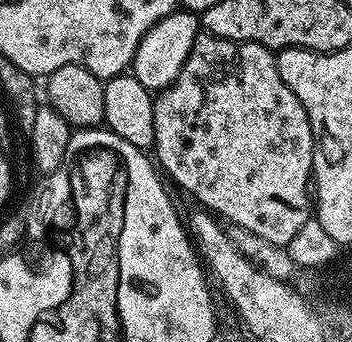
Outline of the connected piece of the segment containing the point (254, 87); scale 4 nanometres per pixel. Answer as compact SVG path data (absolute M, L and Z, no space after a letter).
M205 31L199 32L198 36L194 38L194 46L180 75L176 75L174 82L154 97L154 148L152 153L161 172L167 178L170 176L184 192L191 193L198 200L195 202L201 208L217 215L223 222L239 225L252 231L252 235L260 235L260 239L268 239L268 243L286 246L292 237L300 231L300 227L304 226L304 223L312 217L311 189L314 171L312 127L300 99L296 99L296 95L287 87L280 75L277 56L263 45L257 45L251 41L229 41L223 37L214 37Z

